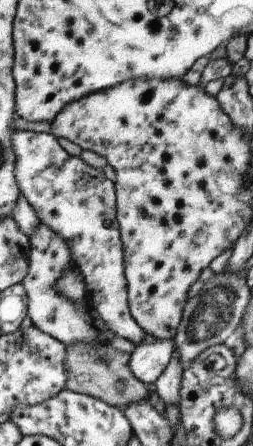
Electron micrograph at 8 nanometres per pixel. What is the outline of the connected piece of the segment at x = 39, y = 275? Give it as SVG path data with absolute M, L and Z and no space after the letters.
M39 223L36 232L29 238L31 249L29 252L28 272L22 281L28 297L28 315L37 329L50 335L64 345L75 342L108 342L112 340L114 333L106 328L99 319L98 313L90 304L90 299L80 305L60 296L55 289L57 280L61 278L65 270L74 268L69 251L69 245L61 236L55 235L48 227Z

